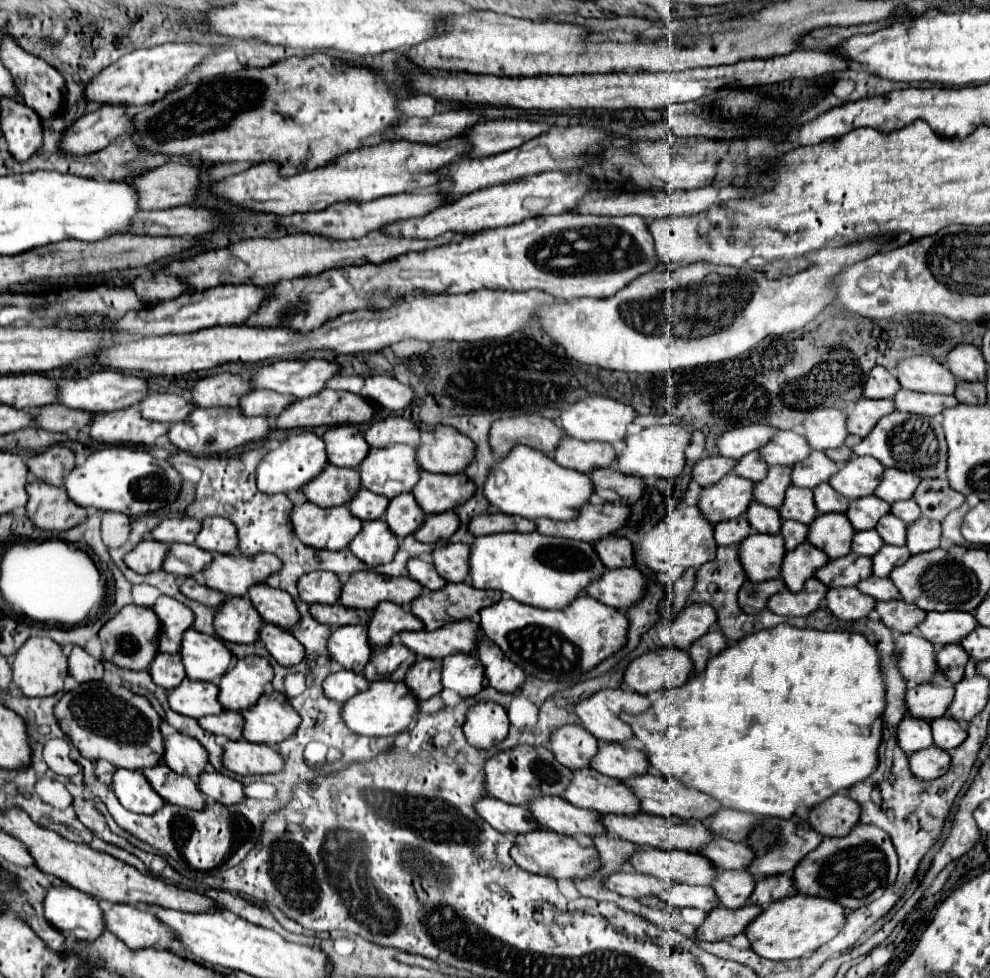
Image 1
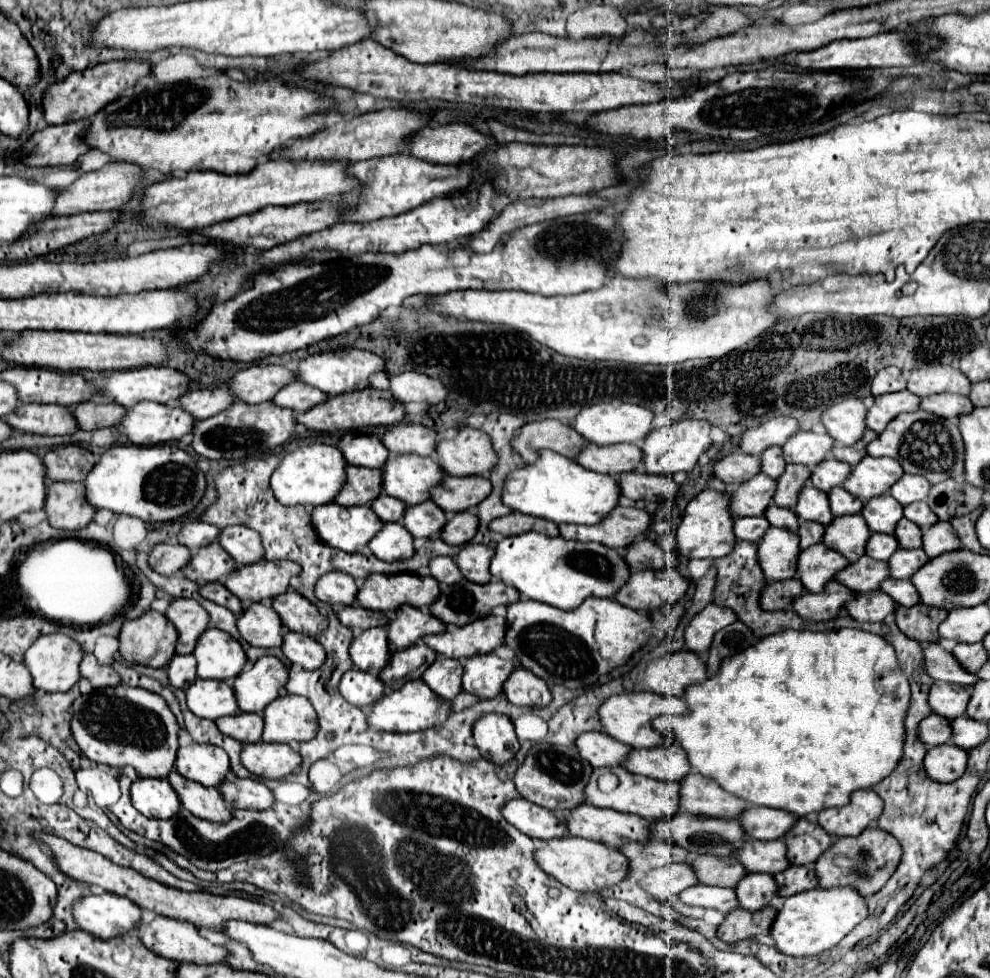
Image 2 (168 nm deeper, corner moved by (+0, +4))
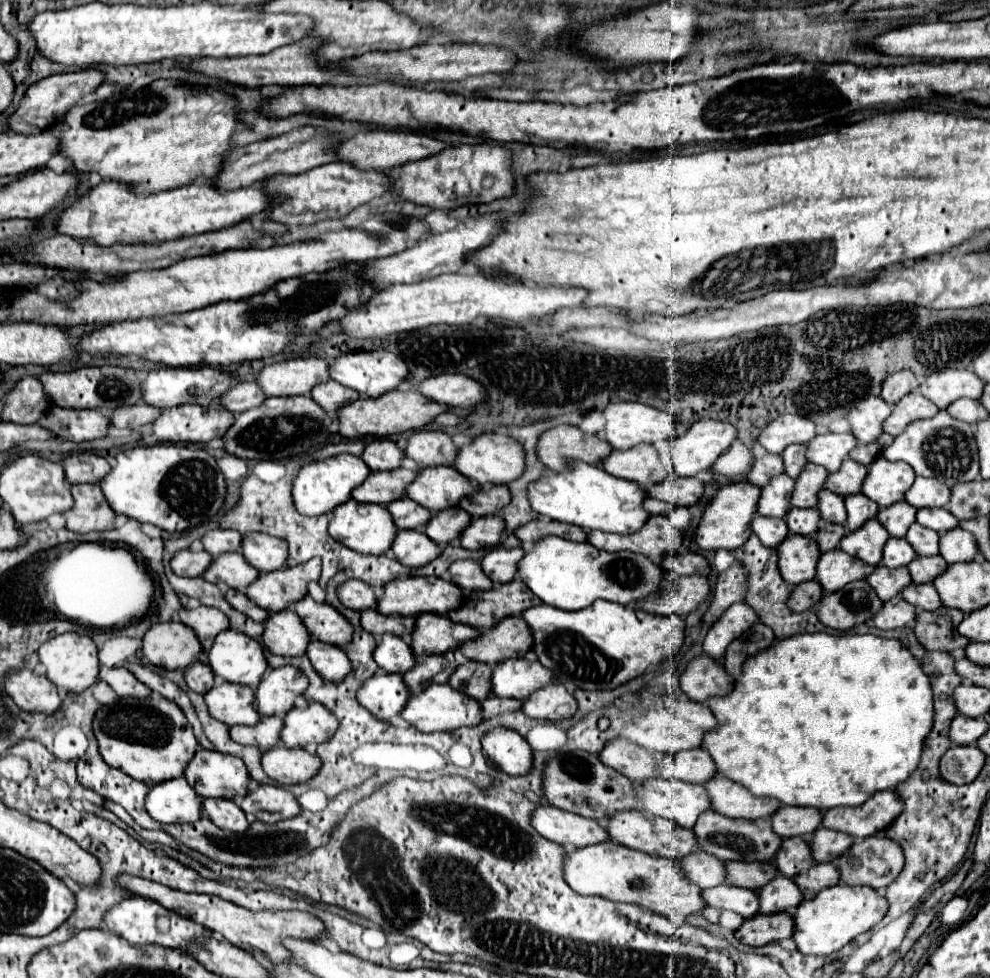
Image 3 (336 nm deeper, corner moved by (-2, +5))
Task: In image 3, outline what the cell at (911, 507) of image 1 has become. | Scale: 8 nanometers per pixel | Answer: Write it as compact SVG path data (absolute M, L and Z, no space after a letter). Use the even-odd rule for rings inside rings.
M919 508L917 522L935 532L945 532L959 524L959 520L953 518L953 514L949 514L945 508Z

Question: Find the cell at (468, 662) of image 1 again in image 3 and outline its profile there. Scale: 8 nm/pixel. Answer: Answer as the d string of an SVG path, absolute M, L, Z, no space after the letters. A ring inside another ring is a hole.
M509 658L509 660L501 660L493 666L491 672L491 692L499 698L519 698L525 700L533 690L537 690L537 686L545 686L553 680L551 670L545 670L537 660L529 662L525 658Z

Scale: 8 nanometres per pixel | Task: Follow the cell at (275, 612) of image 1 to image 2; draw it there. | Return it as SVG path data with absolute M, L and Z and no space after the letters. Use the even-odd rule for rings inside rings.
M289 589L287 593L275 597L271 605L289 631L315 637L327 629L327 617L323 617L319 609L295 589Z

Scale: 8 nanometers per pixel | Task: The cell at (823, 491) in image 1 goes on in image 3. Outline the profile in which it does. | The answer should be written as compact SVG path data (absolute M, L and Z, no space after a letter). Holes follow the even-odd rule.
M861 492L859 494L849 494L845 496L845 508L847 508L847 528L857 530L863 526L865 520L875 518L879 506L875 502L869 502Z

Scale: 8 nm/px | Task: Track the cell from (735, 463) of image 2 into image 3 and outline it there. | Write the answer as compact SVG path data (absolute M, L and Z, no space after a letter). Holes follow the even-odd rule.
M765 454L765 456L753 460L753 466L745 474L745 480L753 486L765 486L765 482L769 482L771 476L777 476L781 472L783 472L781 458L773 456L773 454Z

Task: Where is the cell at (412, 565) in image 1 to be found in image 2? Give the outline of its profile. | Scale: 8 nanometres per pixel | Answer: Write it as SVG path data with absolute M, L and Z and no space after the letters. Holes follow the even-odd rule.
M435 557L429 563L429 569L431 569L431 575L443 585L455 585L465 579L463 573L459 571L457 563L451 557Z

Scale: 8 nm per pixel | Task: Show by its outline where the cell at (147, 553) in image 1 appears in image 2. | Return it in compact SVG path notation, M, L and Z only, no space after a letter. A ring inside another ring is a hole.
M161 543L151 553L151 567L161 575L179 573L191 559L191 551L183 545Z

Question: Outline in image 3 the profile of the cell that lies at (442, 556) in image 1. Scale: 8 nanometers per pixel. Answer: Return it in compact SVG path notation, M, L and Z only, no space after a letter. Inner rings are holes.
M495 546L481 558L483 572L493 580L493 584L511 582L517 572L517 562L521 560L521 548L503 548Z

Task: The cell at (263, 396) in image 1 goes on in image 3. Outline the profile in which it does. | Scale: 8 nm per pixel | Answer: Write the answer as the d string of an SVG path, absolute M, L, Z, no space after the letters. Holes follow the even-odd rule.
M327 380L327 382L321 382L319 386L315 386L309 396L329 414L333 416L341 406L349 404L349 402L355 402L359 398L357 392L333 382L333 380Z

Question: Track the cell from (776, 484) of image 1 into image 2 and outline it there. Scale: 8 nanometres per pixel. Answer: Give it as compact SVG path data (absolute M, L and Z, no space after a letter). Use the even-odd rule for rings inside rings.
M787 465L785 473L777 479L777 491L775 491L775 503L779 507L795 507L795 501L799 497L799 491L805 487L805 483L809 481L811 471L809 467L803 465Z

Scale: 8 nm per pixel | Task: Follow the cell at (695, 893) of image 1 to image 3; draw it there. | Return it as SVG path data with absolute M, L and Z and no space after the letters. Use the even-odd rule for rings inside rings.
M721 884L701 890L701 896L707 906L719 910L731 910L743 918L751 918L757 914L757 894L753 890Z

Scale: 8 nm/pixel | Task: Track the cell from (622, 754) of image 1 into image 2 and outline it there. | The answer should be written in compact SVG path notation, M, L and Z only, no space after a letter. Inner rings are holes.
M669 743L653 749L633 749L625 769L651 779L683 781L691 771L691 763L679 743Z

